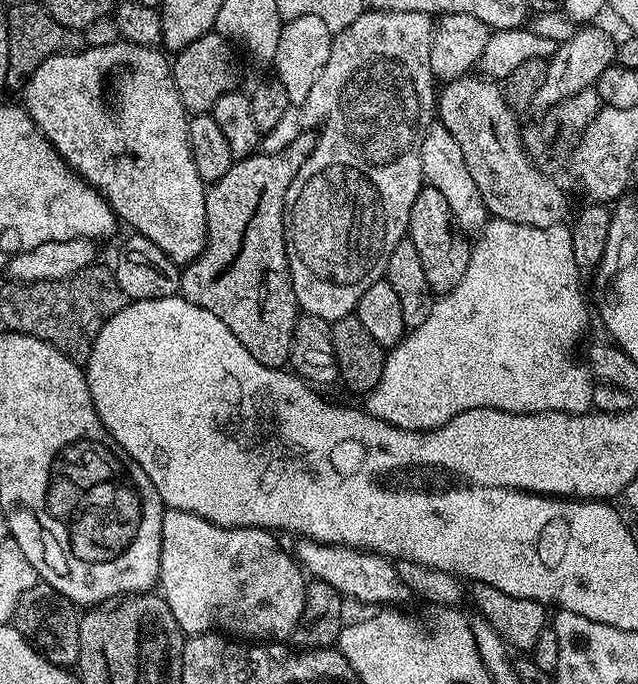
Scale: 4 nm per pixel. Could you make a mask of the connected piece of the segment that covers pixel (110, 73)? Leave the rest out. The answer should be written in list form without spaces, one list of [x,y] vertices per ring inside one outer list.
[[[117,42],[106,46],[85,46],[78,52],[60,52],[57,56],[46,58],[46,62],[42,62],[42,66],[38,66],[38,70],[34,70],[34,74],[28,79],[28,84],[23,90],[22,99],[24,99],[22,101],[24,111],[30,114],[30,118],[40,129],[41,134],[52,143],[52,147],[64,159],[64,163],[73,172],[77,172],[86,183],[91,184],[97,192],[104,195],[104,199],[108,201],[112,211],[123,223],[125,220],[132,227],[131,231],[135,235],[150,238],[150,242],[154,242],[154,246],[158,246],[158,250],[162,250],[174,263],[181,266],[189,264],[191,260],[198,258],[198,254],[202,254],[208,237],[206,182],[198,174],[198,166],[194,166],[194,158],[190,150],[188,141],[190,113],[182,106],[178,86],[174,86],[169,57],[159,47],[147,48],[137,44]]]

